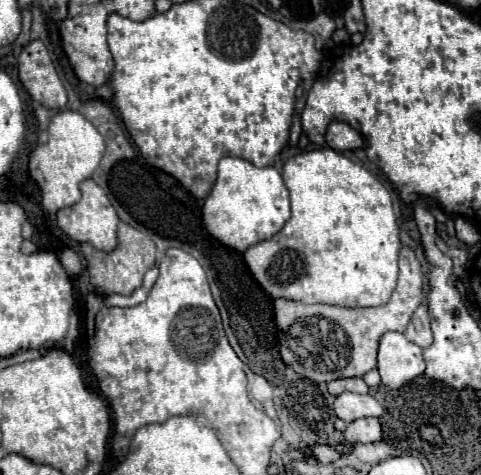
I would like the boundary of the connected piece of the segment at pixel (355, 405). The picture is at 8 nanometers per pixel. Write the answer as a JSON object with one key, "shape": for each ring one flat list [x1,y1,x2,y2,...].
{"shape":[[344,392,336,398,334,402,334,412,338,418,342,418,346,424,358,420,358,418,378,418,384,408,380,406,380,402,368,394,352,394,352,392]]}

